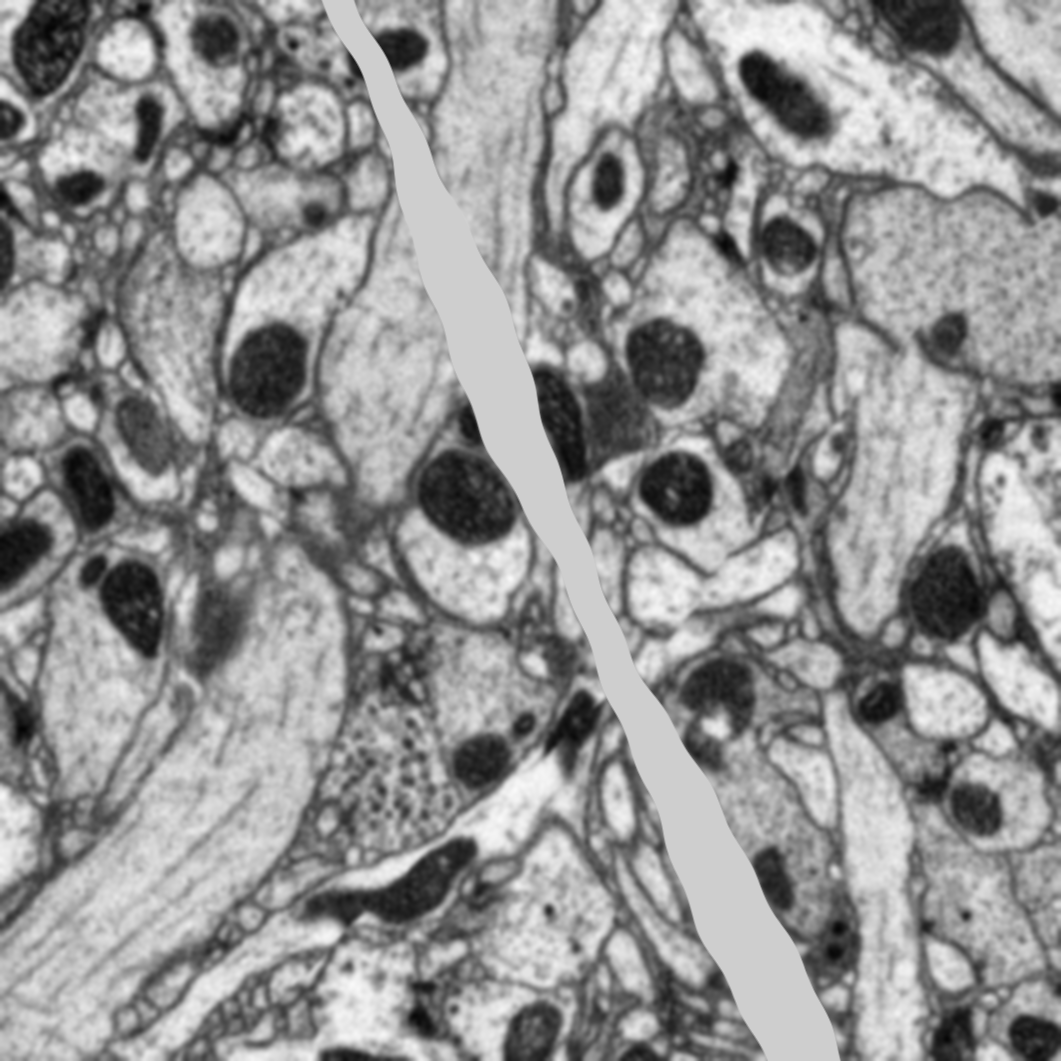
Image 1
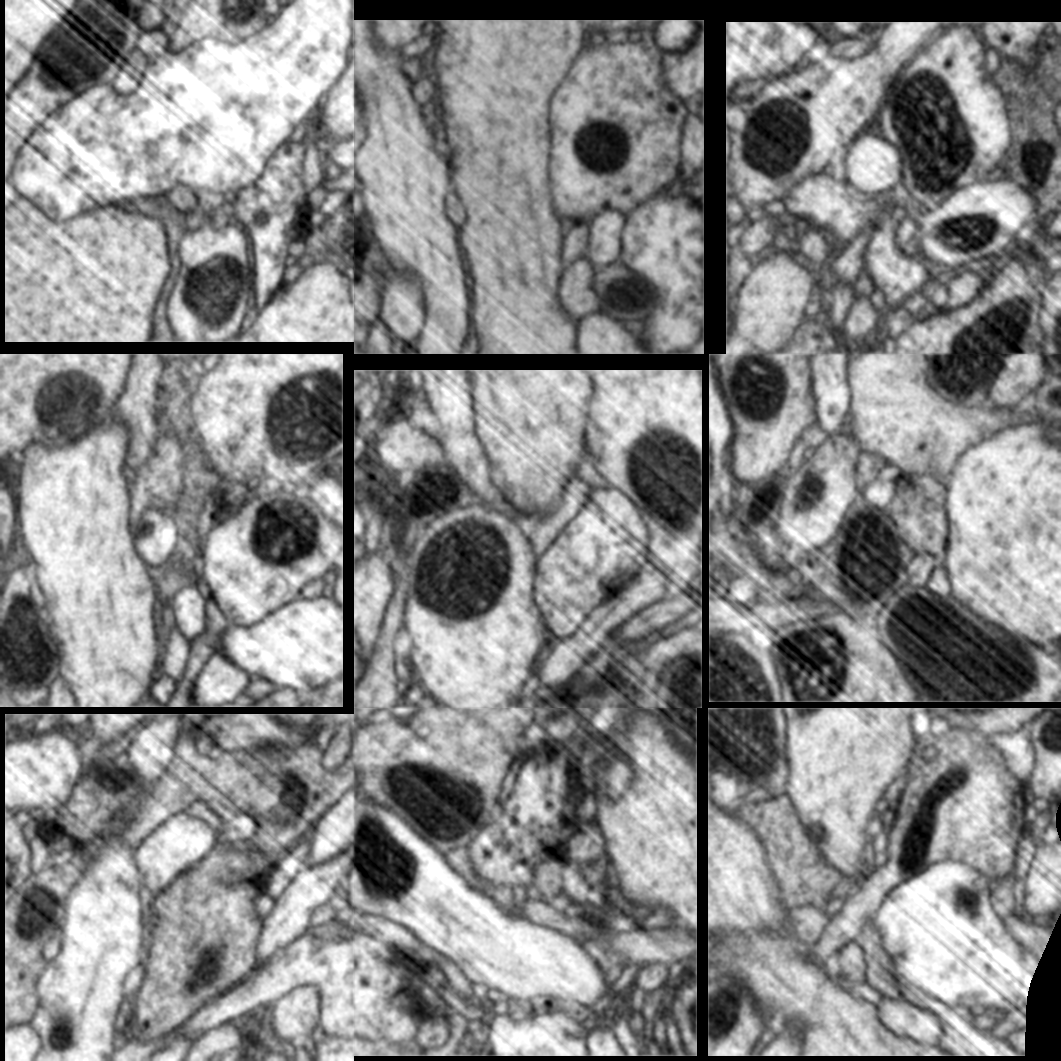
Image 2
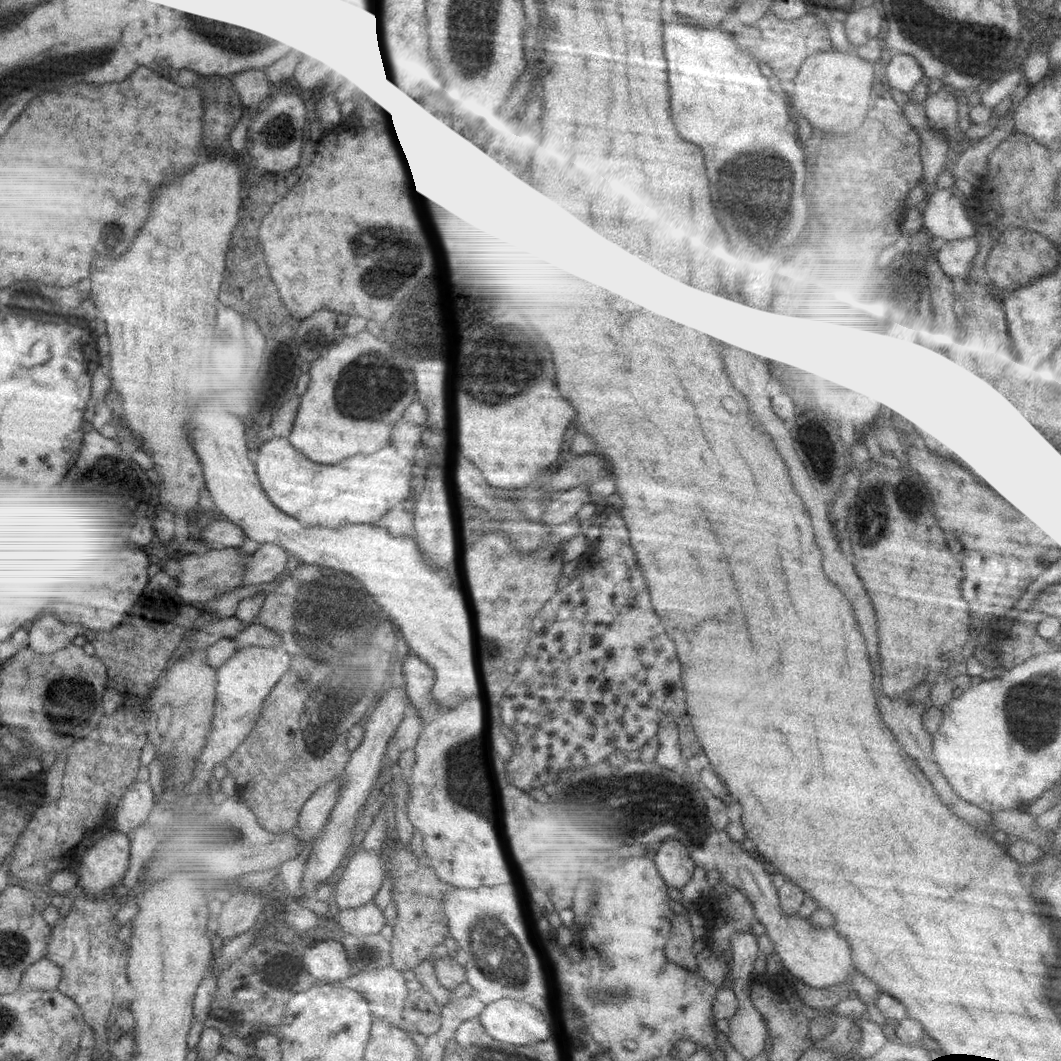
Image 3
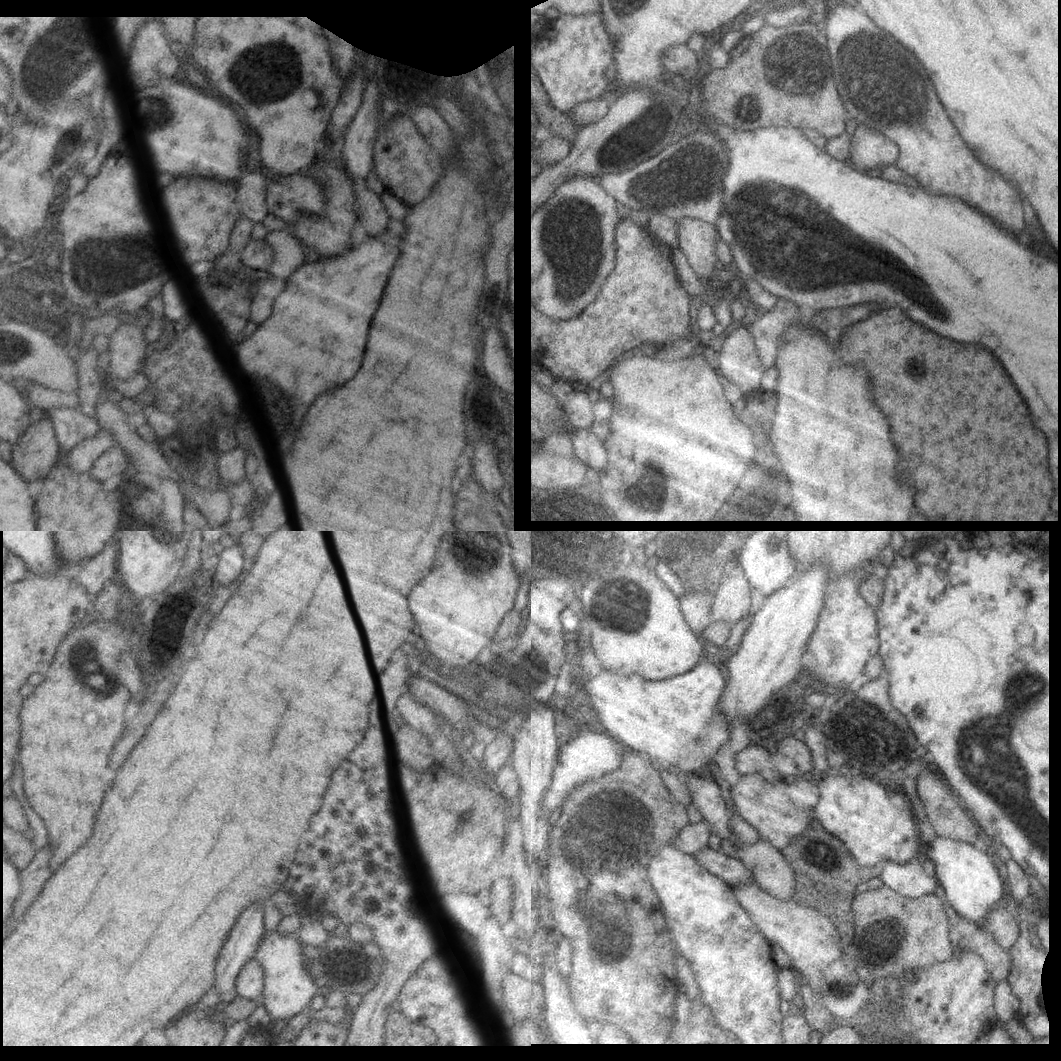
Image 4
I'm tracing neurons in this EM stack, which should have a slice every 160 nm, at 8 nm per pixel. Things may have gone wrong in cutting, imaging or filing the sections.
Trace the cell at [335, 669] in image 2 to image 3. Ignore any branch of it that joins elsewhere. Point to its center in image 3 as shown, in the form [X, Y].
[362, 489]

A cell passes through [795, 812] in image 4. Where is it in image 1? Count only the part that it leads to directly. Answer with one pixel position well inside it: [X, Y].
[816, 664]

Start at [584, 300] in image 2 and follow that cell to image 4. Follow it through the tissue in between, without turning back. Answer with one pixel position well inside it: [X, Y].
[330, 237]

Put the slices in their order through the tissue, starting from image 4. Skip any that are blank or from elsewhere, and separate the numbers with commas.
4, 3, 1, 2

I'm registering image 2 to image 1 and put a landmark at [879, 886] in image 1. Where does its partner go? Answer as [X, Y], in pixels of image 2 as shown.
[93, 957]

